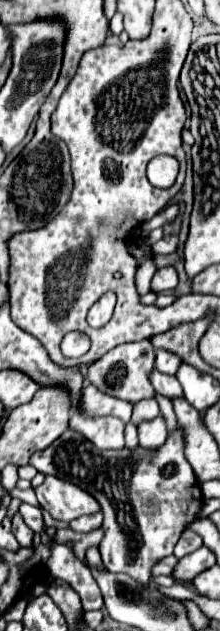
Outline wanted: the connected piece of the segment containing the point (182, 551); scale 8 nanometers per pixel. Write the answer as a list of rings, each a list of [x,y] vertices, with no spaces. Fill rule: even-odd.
[[[185,530],[185,532],[181,534],[181,538],[179,538],[179,542],[175,544],[175,552],[173,552],[173,554],[175,554],[177,558],[183,558],[183,556],[195,552],[195,550],[201,548],[201,546],[203,546],[201,536],[195,534],[195,532],[191,532],[191,530]]]

